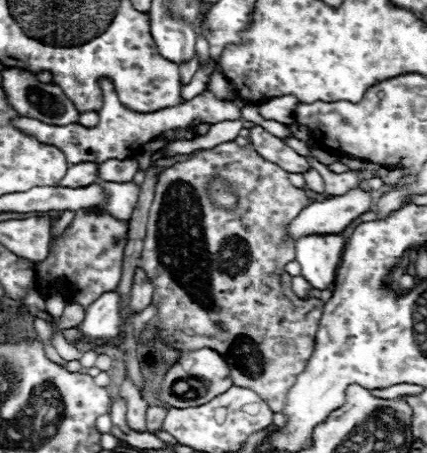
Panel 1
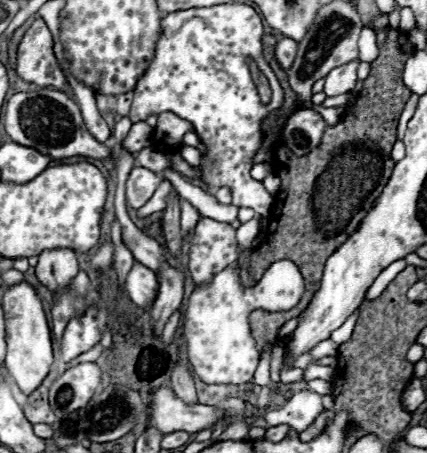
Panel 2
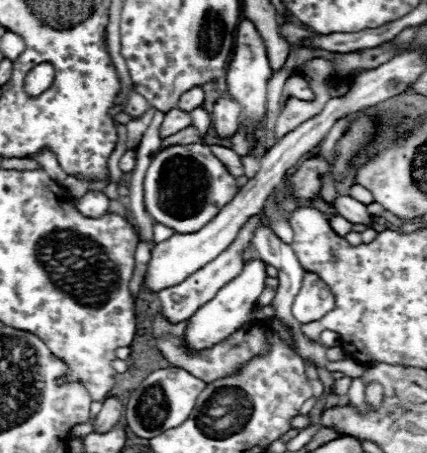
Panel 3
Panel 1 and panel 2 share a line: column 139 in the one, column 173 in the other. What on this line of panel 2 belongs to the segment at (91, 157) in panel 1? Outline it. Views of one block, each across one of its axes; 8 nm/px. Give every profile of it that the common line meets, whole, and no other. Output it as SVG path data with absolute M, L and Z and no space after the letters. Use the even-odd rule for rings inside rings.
M162 112L158 114L158 126L152 132L152 146L158 150L178 150L182 148L186 132L192 132L190 122L172 112Z

